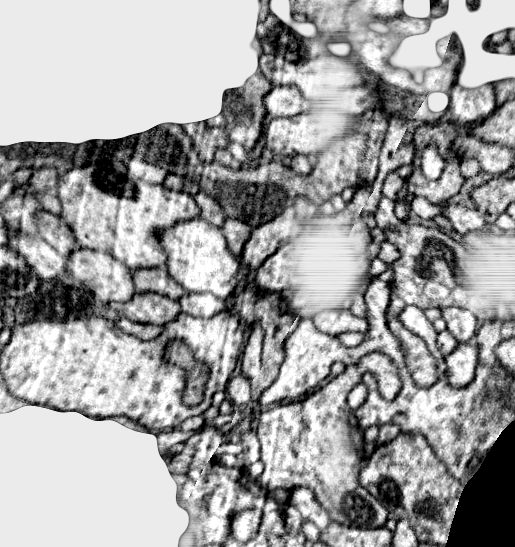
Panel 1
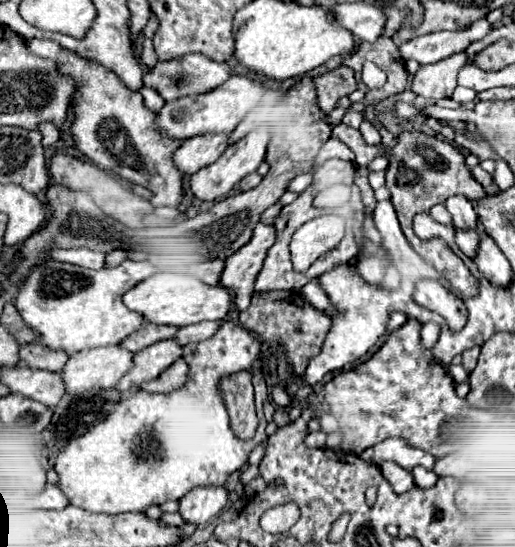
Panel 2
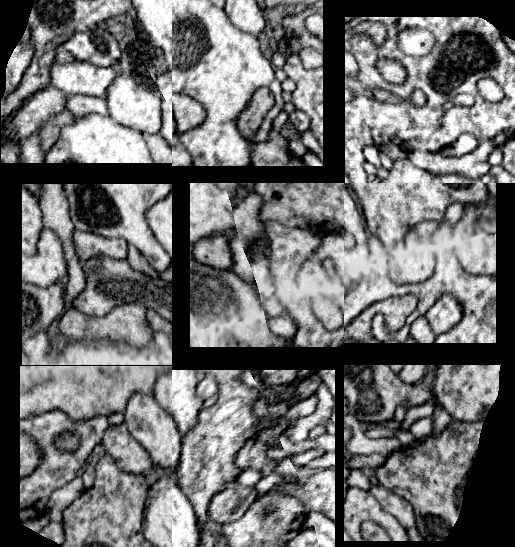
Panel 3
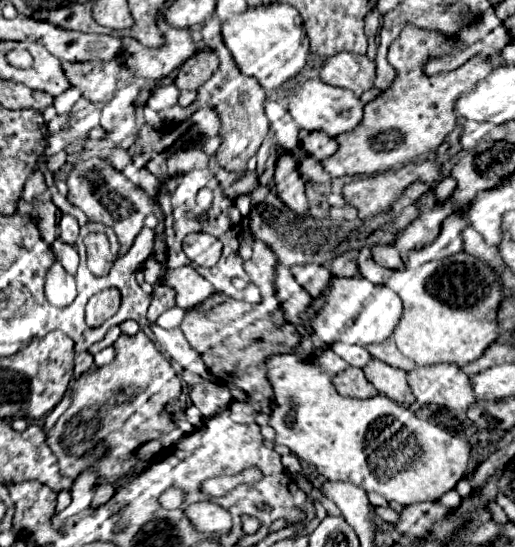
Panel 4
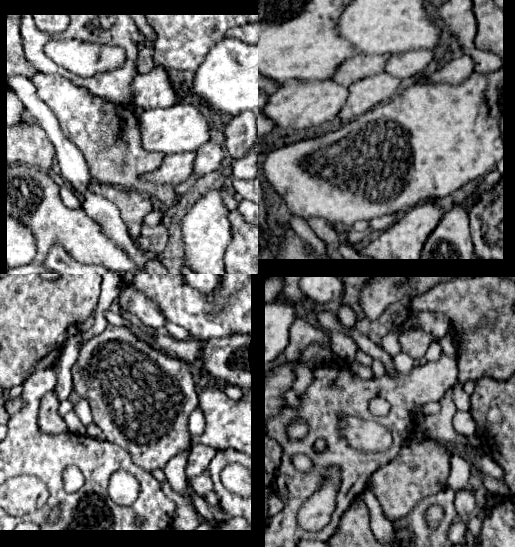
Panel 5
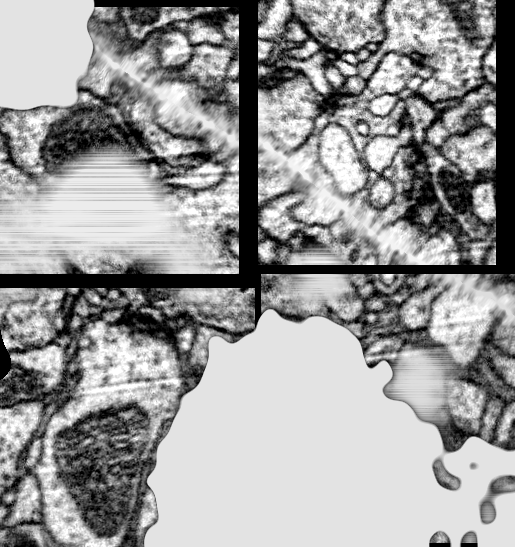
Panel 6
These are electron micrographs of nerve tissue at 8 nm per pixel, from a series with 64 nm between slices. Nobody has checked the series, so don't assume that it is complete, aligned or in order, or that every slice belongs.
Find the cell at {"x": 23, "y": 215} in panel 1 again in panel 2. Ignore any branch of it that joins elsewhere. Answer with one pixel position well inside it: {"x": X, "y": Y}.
{"x": 1, "y": 350}

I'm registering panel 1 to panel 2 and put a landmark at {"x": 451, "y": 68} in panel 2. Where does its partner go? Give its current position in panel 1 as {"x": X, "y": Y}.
{"x": 504, "y": 190}

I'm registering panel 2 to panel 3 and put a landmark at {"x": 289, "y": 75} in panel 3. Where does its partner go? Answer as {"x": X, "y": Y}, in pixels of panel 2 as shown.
{"x": 261, "y": 461}

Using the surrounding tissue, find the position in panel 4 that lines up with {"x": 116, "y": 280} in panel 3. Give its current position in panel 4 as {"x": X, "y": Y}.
{"x": 396, "y": 226}

